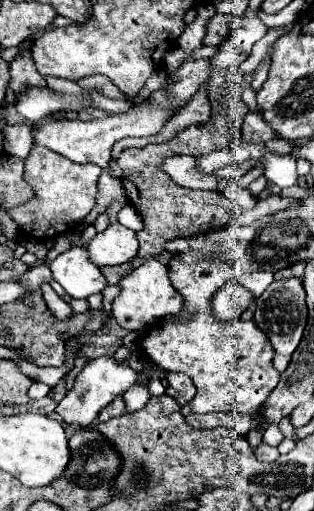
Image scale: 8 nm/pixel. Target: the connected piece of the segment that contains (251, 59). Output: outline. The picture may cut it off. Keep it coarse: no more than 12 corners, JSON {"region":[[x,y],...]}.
{"region":[[295,22],[271,28],[252,48],[239,67],[238,76],[252,73],[281,34],[290,32]]}

